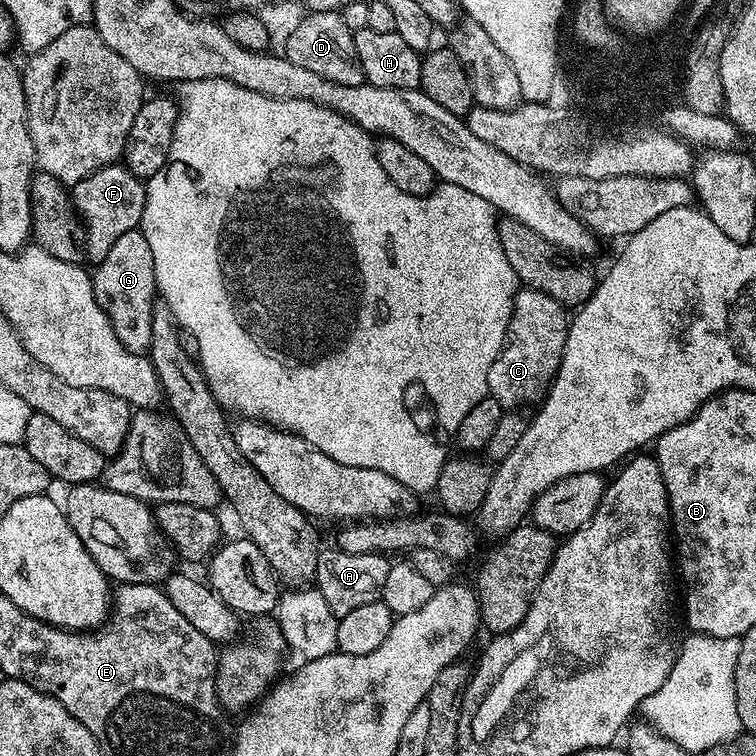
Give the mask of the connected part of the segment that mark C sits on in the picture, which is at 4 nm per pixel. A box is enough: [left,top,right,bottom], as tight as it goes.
[486,286,570,409]

